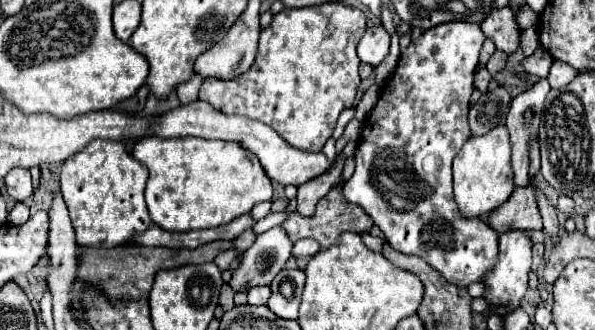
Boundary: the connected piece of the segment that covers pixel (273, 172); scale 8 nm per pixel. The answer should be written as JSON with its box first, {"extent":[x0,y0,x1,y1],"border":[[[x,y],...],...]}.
{"extent":[151,101,363,185],"border":[[[195,101],[189,105],[181,105],[173,111],[163,113],[151,135],[155,137],[203,137],[203,139],[221,139],[221,141],[235,141],[241,147],[245,147],[247,151],[255,153],[267,173],[269,179],[281,183],[281,185],[303,185],[309,179],[315,179],[317,175],[323,175],[325,171],[329,171],[329,165],[333,165],[333,161],[337,161],[337,157],[341,155],[345,145],[350,140],[358,140],[361,136],[363,123],[353,118],[345,128],[342,137],[336,141],[335,159],[327,159],[323,151],[319,153],[311,153],[311,151],[301,151],[301,149],[293,149],[289,143],[285,143],[271,127],[267,127],[265,123],[253,121],[253,119],[245,119],[241,115],[223,115],[217,109],[213,109],[209,103],[205,101]]]}

